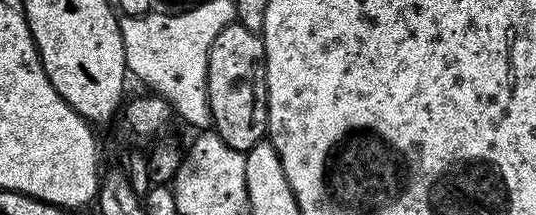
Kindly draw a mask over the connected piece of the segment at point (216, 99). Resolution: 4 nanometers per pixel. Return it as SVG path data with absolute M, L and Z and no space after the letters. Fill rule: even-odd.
M230 22L211 44L211 52L207 60L207 96L213 117L211 126L219 137L231 148L248 152L255 144L266 137L269 124L269 109L267 108L267 80L265 79L265 40L256 30L243 28L241 23Z

